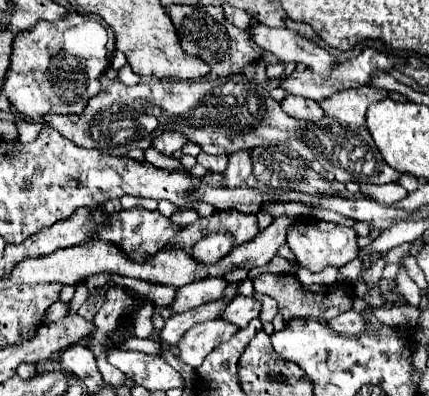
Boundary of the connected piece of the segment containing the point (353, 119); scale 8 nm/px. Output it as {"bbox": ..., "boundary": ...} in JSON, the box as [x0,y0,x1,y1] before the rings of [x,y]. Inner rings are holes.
{"bbox":[320,87,388,127],"boundary":[[[356,87],[336,93],[330,99],[324,99],[320,105],[326,111],[326,115],[344,121],[354,123],[358,127],[366,125],[366,109],[388,97],[386,89],[374,89],[374,87]]]}

